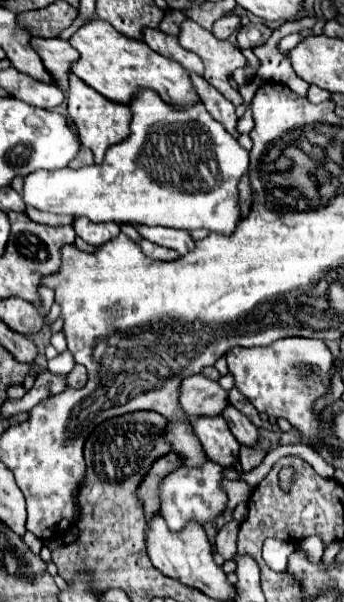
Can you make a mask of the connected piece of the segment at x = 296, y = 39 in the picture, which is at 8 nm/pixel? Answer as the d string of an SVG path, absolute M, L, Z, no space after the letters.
M298 33L290 34L281 39L277 48L281 53L285 54L299 44L302 39L303 37Z

